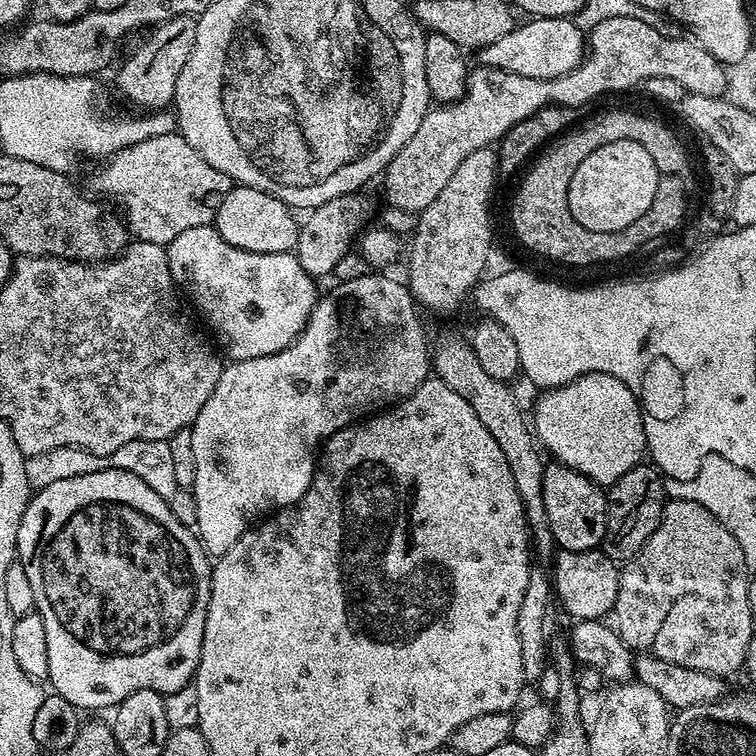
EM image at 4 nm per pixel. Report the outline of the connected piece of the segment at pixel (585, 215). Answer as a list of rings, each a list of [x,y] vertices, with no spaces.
[[[634,141],[598,146],[590,158],[582,158],[582,166],[578,166],[578,170],[574,170],[574,178],[570,178],[570,214],[574,214],[574,222],[578,222],[578,226],[586,226],[586,230],[591,232],[626,230],[630,222],[638,222],[638,218],[650,210],[660,178],[658,166],[654,158],[650,158],[650,150],[646,150],[646,146]]]

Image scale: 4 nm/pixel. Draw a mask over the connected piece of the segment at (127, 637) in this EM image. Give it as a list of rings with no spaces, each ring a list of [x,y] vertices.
[[[104,468],[101,472],[82,474],[80,477],[62,478],[39,489],[29,499],[18,526],[16,555],[26,570],[26,578],[34,590],[35,611],[46,622],[46,650],[50,653],[48,680],[55,695],[66,698],[77,710],[84,708],[115,709],[134,690],[154,690],[161,694],[177,692],[193,683],[196,667],[202,654],[202,634],[206,630],[206,610],[210,606],[213,561],[200,543],[193,529],[182,526],[170,510],[167,499],[160,497],[146,486],[137,475],[126,470]]]

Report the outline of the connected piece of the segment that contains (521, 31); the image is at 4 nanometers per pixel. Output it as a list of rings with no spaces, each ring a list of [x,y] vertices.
[[[559,16],[558,18],[532,18],[527,21],[517,23],[515,30],[506,34],[506,38],[498,38],[498,42],[490,42],[490,46],[479,49],[479,63],[486,68],[501,68],[514,74],[526,74],[526,78],[558,78],[562,74],[570,74],[584,60],[586,51],[586,32],[585,29],[579,28],[575,19]]]

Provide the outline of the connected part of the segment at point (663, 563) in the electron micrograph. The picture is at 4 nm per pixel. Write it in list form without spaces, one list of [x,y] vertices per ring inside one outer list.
[[[669,499],[664,506],[664,513],[658,522],[658,530],[650,534],[646,546],[638,550],[633,560],[627,561],[620,568],[620,581],[618,582],[618,598],[614,609],[614,627],[620,633],[620,637],[628,643],[628,647],[640,654],[647,654],[654,658],[662,658],[662,662],[674,662],[674,666],[686,666],[690,670],[702,670],[711,676],[729,678],[736,671],[744,668],[744,659],[748,653],[750,642],[754,639],[754,622],[750,618],[750,573],[746,566],[746,554],[742,554],[742,546],[738,546],[734,534],[706,510],[706,506],[698,506],[698,502],[689,500]]]

